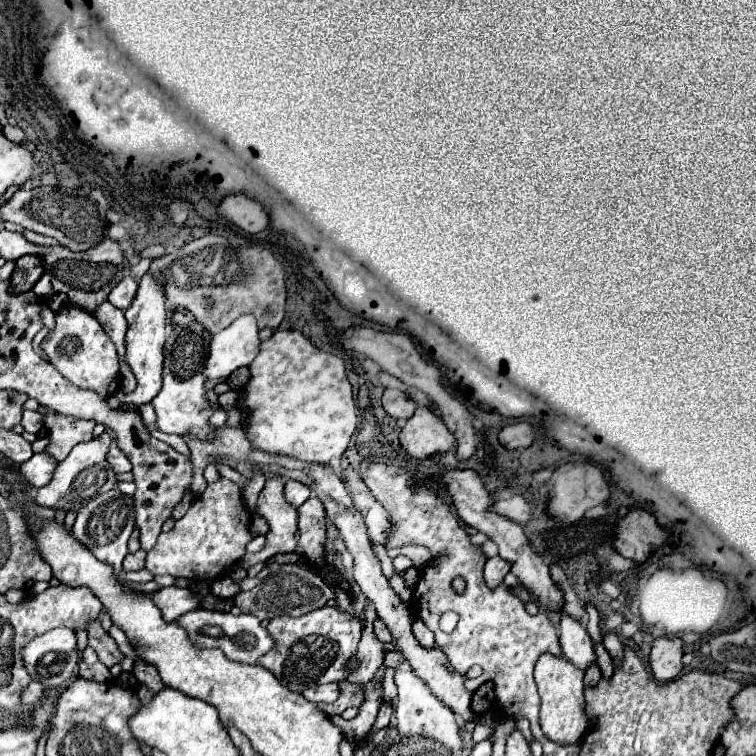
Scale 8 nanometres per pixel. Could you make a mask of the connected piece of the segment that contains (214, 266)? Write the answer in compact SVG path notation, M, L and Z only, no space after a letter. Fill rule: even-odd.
M209 234L151 262L149 274L163 286L167 302L187 308L209 334L227 328L241 314L253 314L259 330L277 328L285 316L285 272L263 246L231 248L221 236ZM207 296L213 300L211 308Z

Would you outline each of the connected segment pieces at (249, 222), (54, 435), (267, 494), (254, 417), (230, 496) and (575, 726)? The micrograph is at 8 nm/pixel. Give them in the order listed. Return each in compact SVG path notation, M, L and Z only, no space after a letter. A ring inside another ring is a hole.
M235 194L223 198L223 202L217 208L217 214L229 220L231 224L239 226L247 234L263 232L269 226L269 216L263 210L263 206L245 194Z
M42 406L37 411L43 414L43 424L45 424L47 436L49 436L49 444L47 444L45 452L49 456L55 456L57 462L65 460L69 456L69 452L73 450L73 446L93 440L95 420L63 416L63 414L57 414Z
M275 474L275 476L267 478L267 484L259 494L255 514L265 518L269 524L267 542L261 552L247 554L241 560L243 568L265 562L275 554L295 552L295 546L297 546L297 540L295 540L297 510L291 508L291 504L287 504L287 500L283 496L283 478L281 476Z
M299 330L275 332L269 340L261 342L257 358L249 364L251 378L243 386L239 402L243 402L245 416L249 418L249 428L245 430L247 440L253 450L267 454L283 454L301 462L325 464L329 466L333 458L341 458L349 446L351 434L357 428L355 400L351 384L347 380L345 364L339 356L315 348Z
M219 478L207 486L207 490L199 496L199 502L191 504L187 514L175 522L171 532L159 536L155 548L147 552L145 568L151 574L171 574L175 578L189 580L215 580L245 556L245 546L253 540L249 524L251 512L245 508L237 484L227 478Z
M543 654L535 664L535 682L541 696L539 724L543 734L555 744L579 744L589 730L589 718L585 714L583 676L583 670L575 668L565 658L557 658L551 654Z

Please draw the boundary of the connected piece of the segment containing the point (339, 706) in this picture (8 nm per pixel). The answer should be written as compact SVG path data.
M345 680L339 682L339 698L331 704L319 704L319 708L323 712L327 712L329 716L335 716L335 714L341 714L343 710L351 708L351 706L359 706L363 702L363 688L355 688L353 684L347 684Z

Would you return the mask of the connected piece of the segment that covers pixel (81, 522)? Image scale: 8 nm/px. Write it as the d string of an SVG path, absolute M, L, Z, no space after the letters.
M117 488L95 496L87 506L83 506L77 514L73 536L89 548L97 560L113 566L113 572L119 576L123 572L123 558L127 554L127 540L135 528L135 510L133 510L133 498L121 494Z

